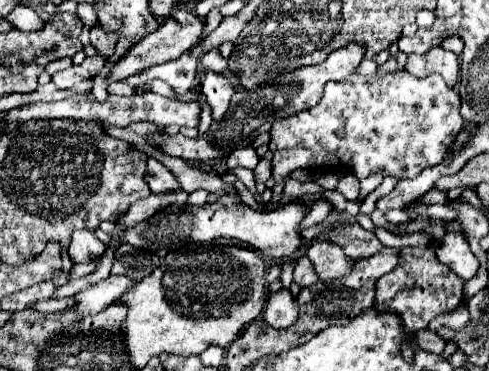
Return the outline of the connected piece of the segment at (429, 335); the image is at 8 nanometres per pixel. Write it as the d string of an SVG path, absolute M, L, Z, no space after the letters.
M421 330L417 334L417 346L425 352L433 352L433 354L439 354L443 348L445 348L445 340L441 340L435 332L431 330Z

